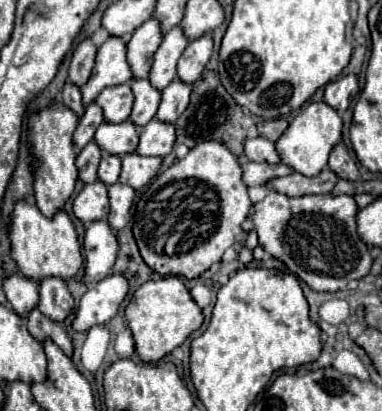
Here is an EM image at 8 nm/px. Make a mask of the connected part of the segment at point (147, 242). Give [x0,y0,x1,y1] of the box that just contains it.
[134,141,252,279]

